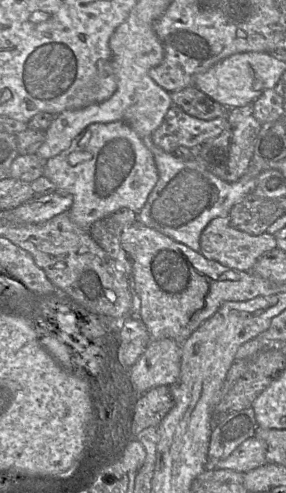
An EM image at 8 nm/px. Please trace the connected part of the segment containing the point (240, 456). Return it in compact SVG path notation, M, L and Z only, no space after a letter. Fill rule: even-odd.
M254 436L246 439L224 460L207 457L206 469L231 469L246 473L267 463L266 451L266 443Z

